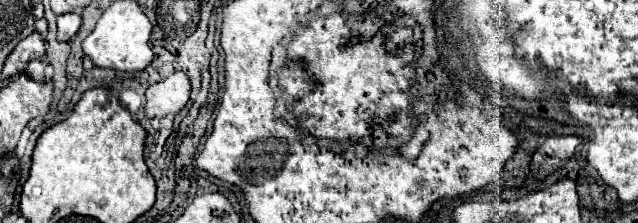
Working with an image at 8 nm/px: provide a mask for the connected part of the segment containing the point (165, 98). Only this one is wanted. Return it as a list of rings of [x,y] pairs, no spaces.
[[[172,73],[160,83],[154,83],[146,91],[146,117],[176,115],[190,99],[190,79],[184,73]]]

